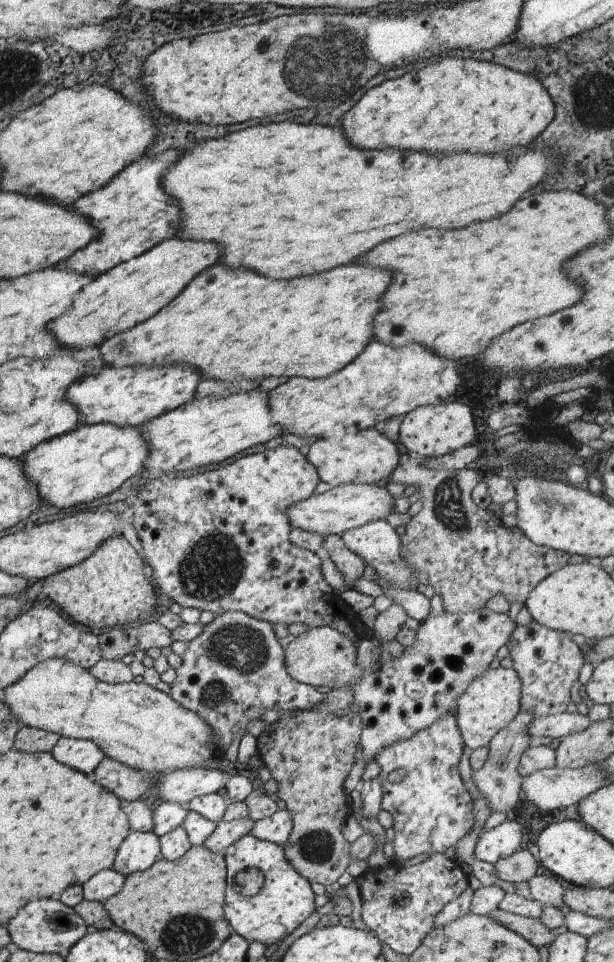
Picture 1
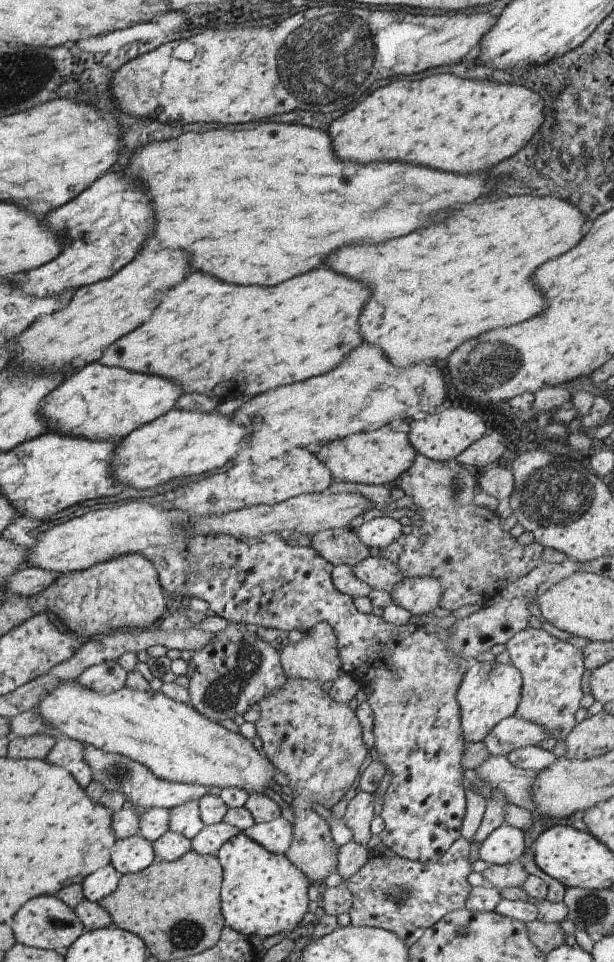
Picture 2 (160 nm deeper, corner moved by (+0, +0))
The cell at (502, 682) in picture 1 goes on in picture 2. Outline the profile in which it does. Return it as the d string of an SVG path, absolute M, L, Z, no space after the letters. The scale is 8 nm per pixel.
M473 661L462 675L456 690L460 727L465 744L483 740L495 724L513 715L520 701L521 673L513 665Z

